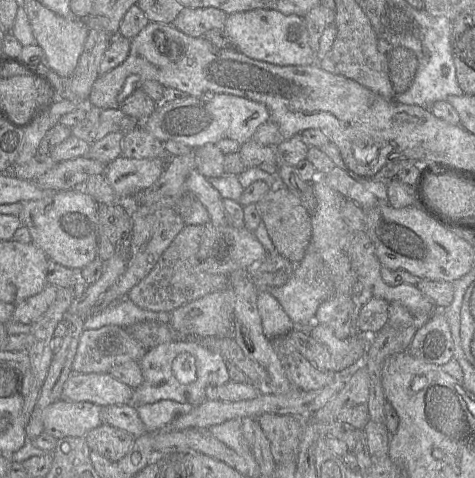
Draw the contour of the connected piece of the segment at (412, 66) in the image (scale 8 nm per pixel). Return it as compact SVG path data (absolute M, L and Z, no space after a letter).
M396 46L388 54L390 78L396 95L406 92L418 70L418 59L411 50Z

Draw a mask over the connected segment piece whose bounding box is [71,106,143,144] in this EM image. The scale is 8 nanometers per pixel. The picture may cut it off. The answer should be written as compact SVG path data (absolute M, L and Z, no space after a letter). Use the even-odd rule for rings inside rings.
M88 106L86 118L71 129L71 135L92 144L112 132L121 132L125 135L139 127L142 122L125 114L120 108L103 109Z

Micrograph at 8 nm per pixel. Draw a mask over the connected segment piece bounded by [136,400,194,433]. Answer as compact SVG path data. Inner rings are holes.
M160 400L136 407L146 433L156 433L165 430L176 417L188 413L194 406L175 400Z

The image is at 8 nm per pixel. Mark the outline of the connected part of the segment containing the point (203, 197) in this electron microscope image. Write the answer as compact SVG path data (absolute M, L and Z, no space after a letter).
M197 169L192 170L187 176L185 190L186 193L198 199L205 206L212 226L228 225L223 208L223 198L208 178Z

